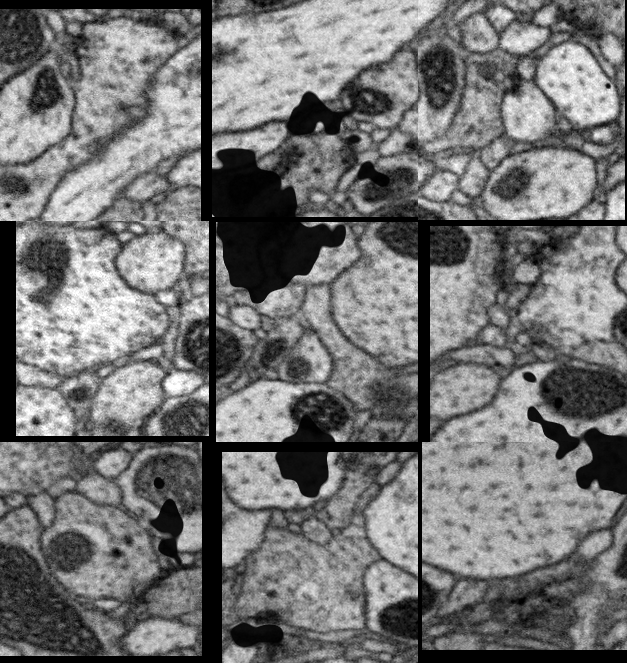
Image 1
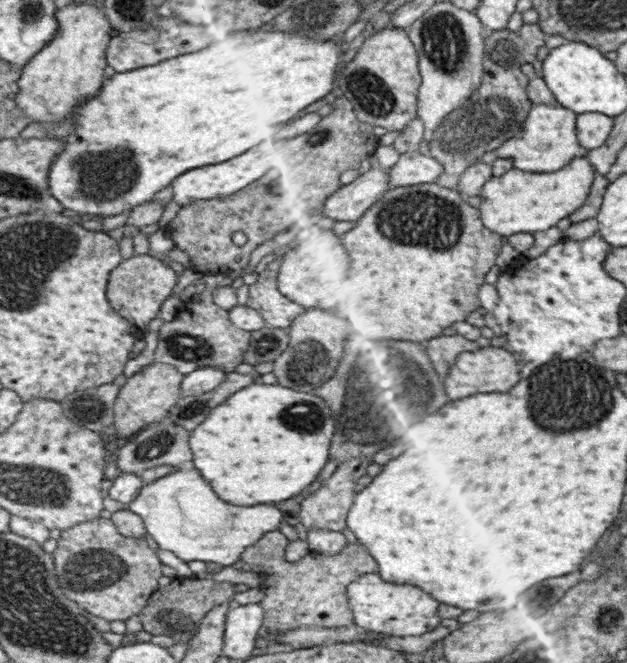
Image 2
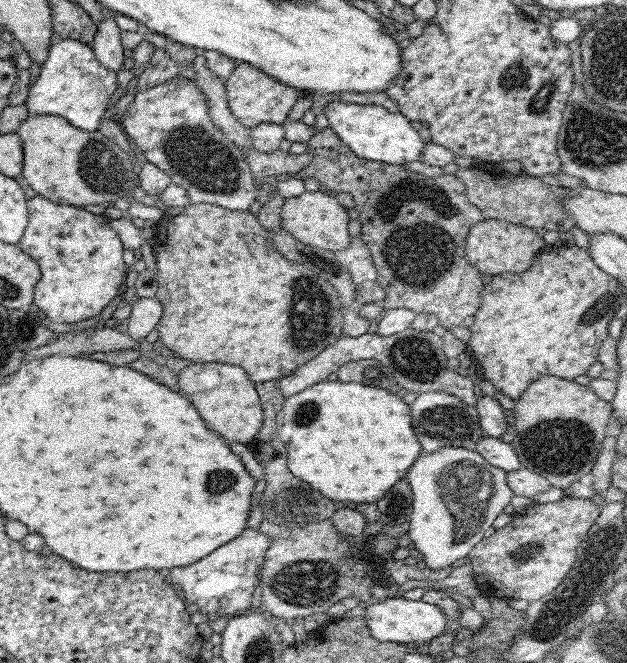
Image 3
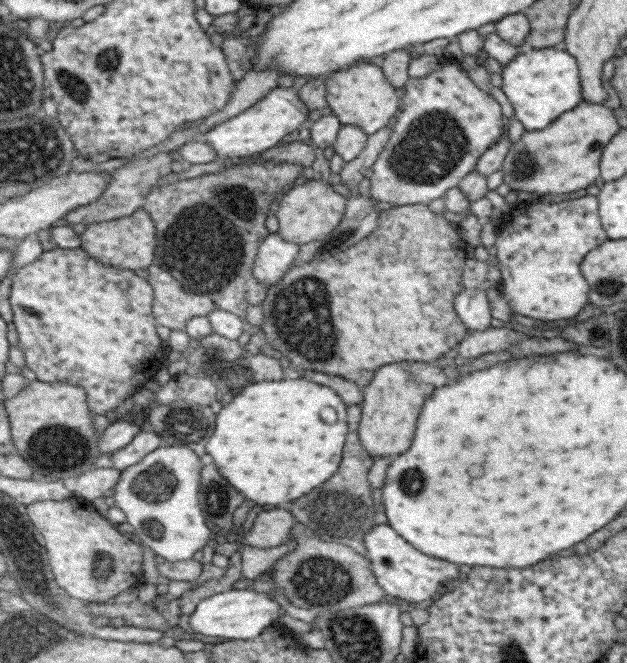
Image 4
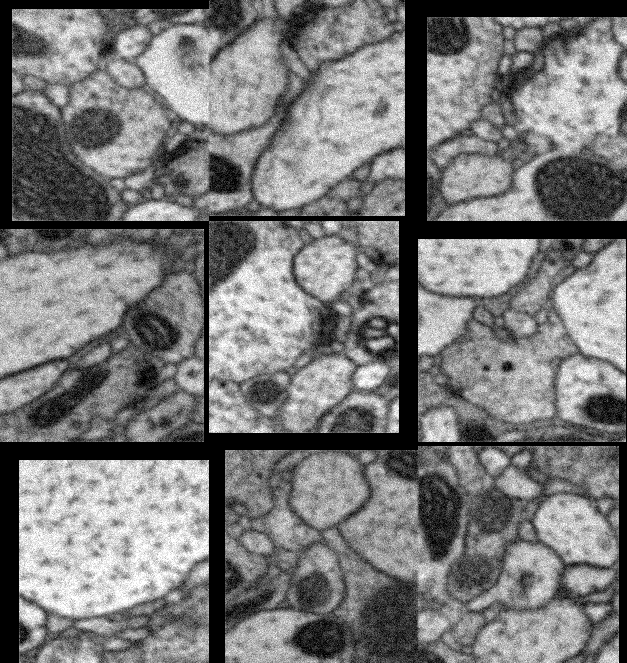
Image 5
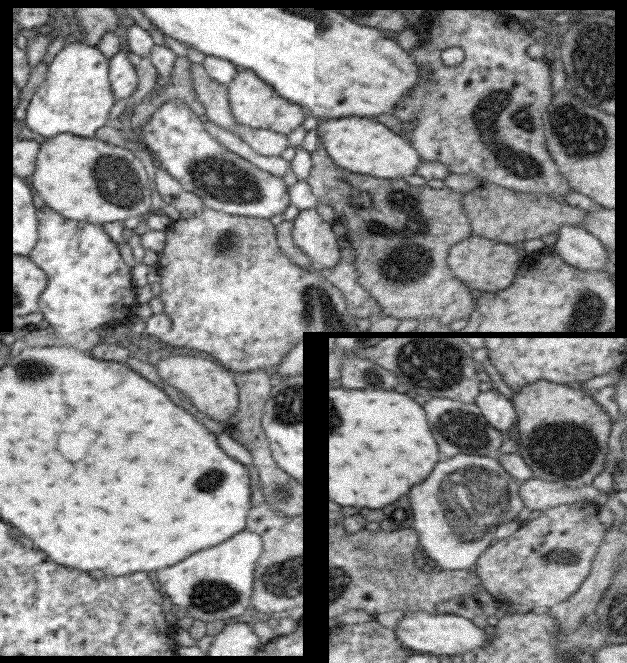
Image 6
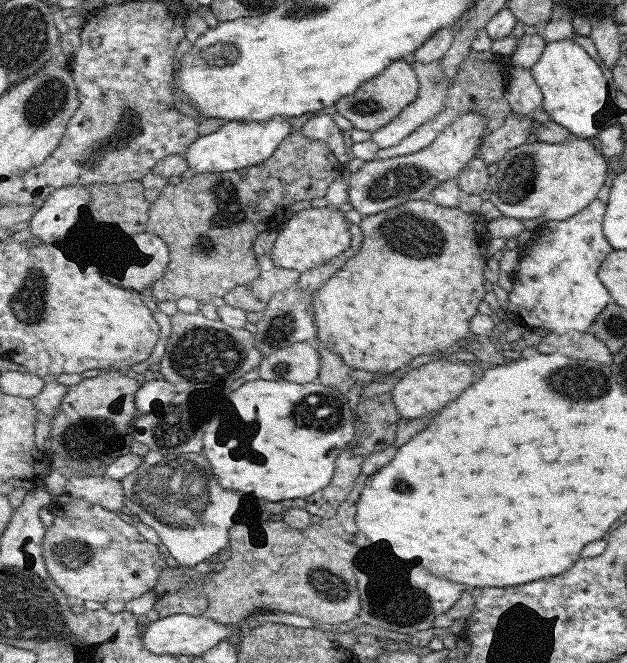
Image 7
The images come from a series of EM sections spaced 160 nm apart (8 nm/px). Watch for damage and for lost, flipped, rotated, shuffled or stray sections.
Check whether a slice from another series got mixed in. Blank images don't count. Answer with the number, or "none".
none

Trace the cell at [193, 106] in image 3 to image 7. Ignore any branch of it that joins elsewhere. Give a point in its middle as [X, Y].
[382, 184]

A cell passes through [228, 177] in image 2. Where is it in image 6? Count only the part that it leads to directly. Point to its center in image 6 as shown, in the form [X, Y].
[362, 146]

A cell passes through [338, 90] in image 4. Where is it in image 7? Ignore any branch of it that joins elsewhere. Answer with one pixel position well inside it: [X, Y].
[377, 103]

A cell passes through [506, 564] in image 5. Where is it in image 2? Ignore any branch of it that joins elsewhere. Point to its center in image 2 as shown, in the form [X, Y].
[548, 140]

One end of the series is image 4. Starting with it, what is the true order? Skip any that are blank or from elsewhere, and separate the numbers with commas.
4, 3, 6, 7, 1, 5, 2

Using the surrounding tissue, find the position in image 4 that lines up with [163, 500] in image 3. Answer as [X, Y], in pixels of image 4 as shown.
[463, 500]

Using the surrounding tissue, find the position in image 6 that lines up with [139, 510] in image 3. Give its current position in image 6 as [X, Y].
[128, 503]

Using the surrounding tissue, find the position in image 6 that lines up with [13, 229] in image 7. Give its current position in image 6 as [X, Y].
[601, 239]

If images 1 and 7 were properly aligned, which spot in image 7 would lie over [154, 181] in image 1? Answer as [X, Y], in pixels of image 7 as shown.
[163, 172]

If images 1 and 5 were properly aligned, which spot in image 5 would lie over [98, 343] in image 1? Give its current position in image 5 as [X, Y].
[273, 341]

